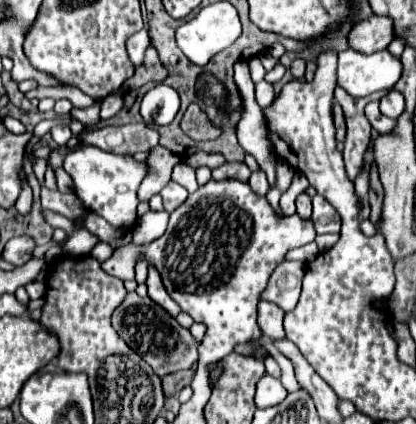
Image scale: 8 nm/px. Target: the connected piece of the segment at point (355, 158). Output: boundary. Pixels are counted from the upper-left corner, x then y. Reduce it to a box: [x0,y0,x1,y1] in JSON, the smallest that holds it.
[334,85,384,179]

